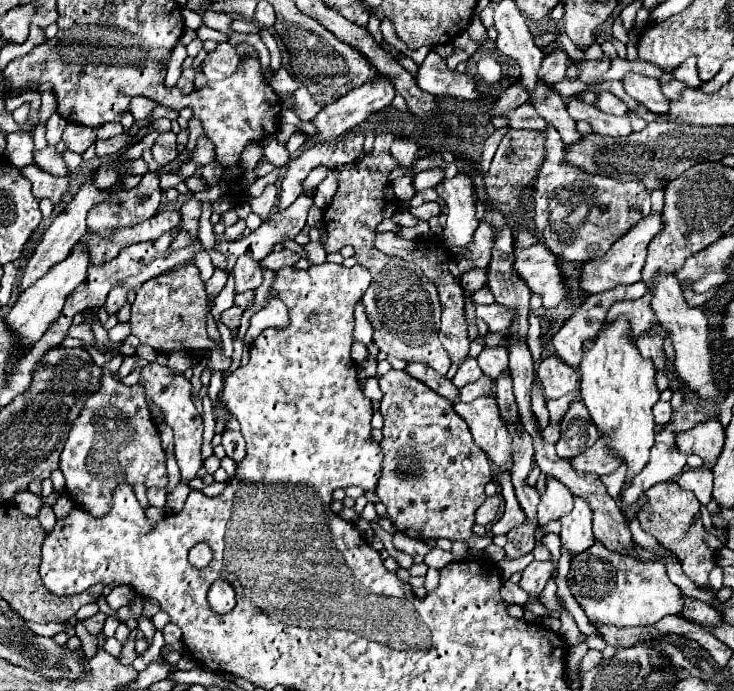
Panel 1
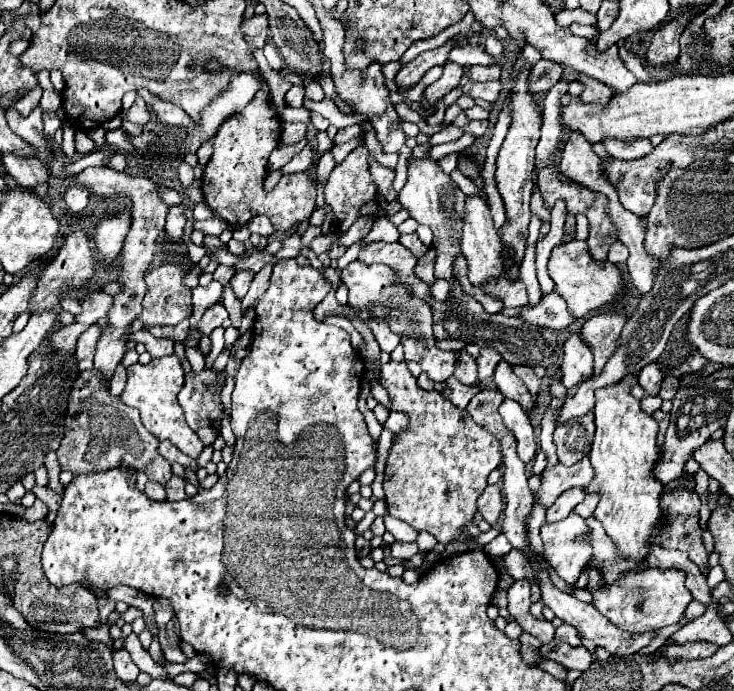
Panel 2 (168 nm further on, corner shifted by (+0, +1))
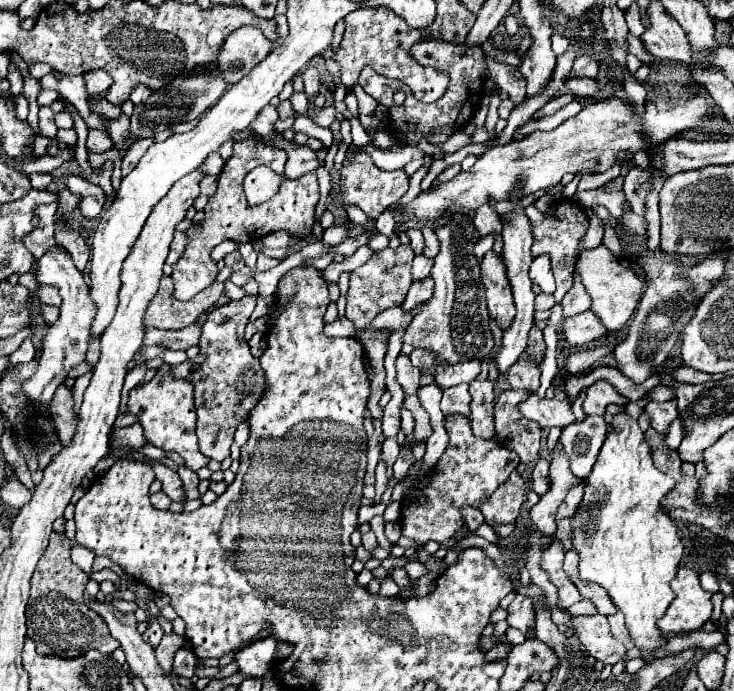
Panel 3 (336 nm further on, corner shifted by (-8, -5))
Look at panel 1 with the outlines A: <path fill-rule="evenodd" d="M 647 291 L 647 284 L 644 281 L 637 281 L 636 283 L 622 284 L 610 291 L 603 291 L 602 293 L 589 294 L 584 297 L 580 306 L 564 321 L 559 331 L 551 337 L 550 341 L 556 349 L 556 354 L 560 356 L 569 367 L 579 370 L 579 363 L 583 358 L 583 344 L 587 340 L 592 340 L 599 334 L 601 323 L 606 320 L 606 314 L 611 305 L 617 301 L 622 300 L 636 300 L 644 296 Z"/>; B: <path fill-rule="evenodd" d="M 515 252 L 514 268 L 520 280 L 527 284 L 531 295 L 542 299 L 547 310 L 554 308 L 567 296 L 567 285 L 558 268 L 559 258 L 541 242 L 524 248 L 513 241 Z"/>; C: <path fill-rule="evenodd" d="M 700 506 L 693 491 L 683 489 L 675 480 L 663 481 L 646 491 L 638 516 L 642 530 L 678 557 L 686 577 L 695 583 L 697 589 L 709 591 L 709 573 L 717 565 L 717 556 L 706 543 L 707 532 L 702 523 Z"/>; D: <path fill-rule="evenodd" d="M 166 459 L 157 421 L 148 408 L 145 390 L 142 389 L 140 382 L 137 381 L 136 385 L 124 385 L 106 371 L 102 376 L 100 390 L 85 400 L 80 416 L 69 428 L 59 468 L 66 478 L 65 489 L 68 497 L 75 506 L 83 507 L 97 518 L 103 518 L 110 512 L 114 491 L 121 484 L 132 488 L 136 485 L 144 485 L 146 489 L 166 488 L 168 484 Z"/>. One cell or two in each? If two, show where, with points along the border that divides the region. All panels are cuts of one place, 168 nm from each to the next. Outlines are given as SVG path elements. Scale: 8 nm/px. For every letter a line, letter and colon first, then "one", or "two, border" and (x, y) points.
A: one
B: one
C: one
D: one

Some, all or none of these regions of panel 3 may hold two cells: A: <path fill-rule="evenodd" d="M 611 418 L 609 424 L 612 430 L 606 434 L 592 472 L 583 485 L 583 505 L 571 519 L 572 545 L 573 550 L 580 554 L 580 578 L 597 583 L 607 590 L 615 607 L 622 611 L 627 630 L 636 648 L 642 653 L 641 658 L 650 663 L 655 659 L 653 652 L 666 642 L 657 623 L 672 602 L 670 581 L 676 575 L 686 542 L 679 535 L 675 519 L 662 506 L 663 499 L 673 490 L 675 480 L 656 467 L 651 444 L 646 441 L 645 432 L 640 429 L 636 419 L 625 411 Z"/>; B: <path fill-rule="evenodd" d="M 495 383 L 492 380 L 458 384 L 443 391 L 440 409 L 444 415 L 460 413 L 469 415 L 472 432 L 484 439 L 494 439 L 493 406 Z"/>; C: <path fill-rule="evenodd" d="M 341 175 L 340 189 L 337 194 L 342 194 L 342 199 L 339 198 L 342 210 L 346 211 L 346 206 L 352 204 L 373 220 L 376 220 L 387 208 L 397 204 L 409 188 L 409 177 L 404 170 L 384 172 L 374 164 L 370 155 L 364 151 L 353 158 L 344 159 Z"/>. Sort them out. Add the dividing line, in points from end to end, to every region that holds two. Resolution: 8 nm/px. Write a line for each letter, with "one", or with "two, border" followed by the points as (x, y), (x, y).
A: one
B: two, border (469, 384), (470, 399), (469, 414)
C: one

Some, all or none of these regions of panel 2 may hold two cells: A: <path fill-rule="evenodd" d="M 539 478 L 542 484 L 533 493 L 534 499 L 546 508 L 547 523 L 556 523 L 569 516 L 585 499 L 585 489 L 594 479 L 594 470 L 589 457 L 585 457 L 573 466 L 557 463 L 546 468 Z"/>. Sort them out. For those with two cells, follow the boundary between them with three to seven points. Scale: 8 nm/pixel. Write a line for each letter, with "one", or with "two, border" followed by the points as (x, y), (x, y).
A: two, border (584, 489), (578, 486), (566, 489), (547, 509)

